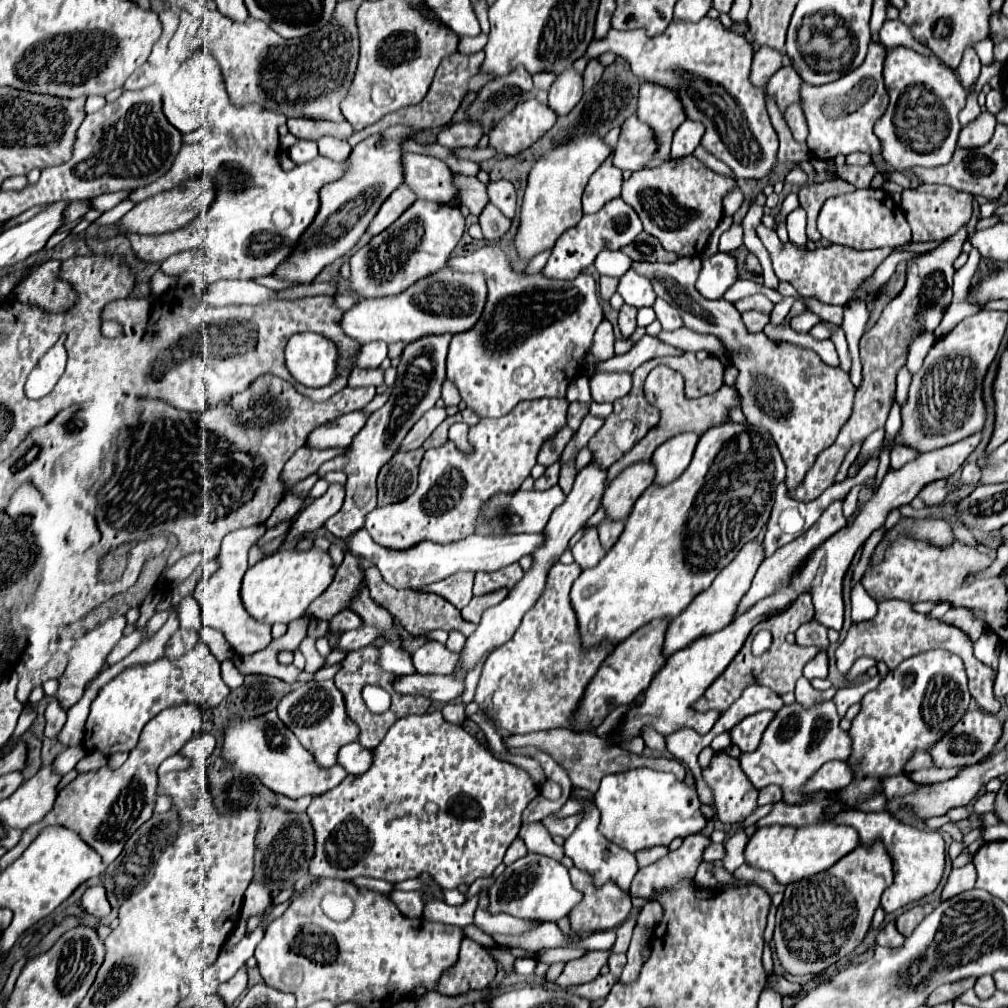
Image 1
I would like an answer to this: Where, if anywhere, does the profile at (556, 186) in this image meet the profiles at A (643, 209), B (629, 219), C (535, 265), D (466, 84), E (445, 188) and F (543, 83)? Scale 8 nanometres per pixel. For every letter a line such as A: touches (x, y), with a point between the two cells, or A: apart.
A: apart
B: touches (566, 231)
C: touches (539, 253)
D: apart
E: apart
F: apart

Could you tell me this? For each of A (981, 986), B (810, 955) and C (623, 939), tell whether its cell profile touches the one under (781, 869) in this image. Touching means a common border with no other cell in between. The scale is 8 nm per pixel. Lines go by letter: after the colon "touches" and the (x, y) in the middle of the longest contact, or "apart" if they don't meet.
A: apart
B: touches (826, 869)
C: apart

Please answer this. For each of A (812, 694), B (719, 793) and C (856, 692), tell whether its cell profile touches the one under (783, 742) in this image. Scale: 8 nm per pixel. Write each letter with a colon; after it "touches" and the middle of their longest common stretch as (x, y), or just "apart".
A: touches (813, 706)
B: touches (747, 775)
C: touches (836, 708)

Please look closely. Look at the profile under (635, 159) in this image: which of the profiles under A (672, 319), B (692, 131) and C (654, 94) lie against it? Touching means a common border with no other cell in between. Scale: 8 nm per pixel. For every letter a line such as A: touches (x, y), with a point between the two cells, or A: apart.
A: apart
B: apart
C: touches (651, 131)

